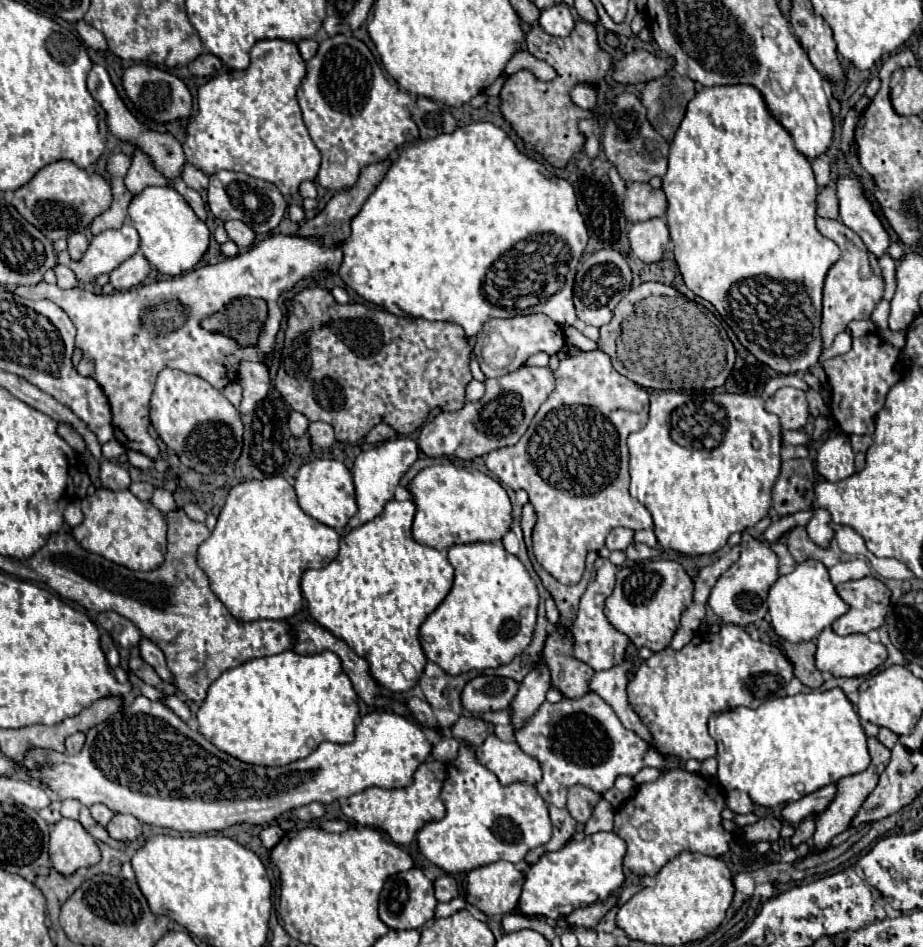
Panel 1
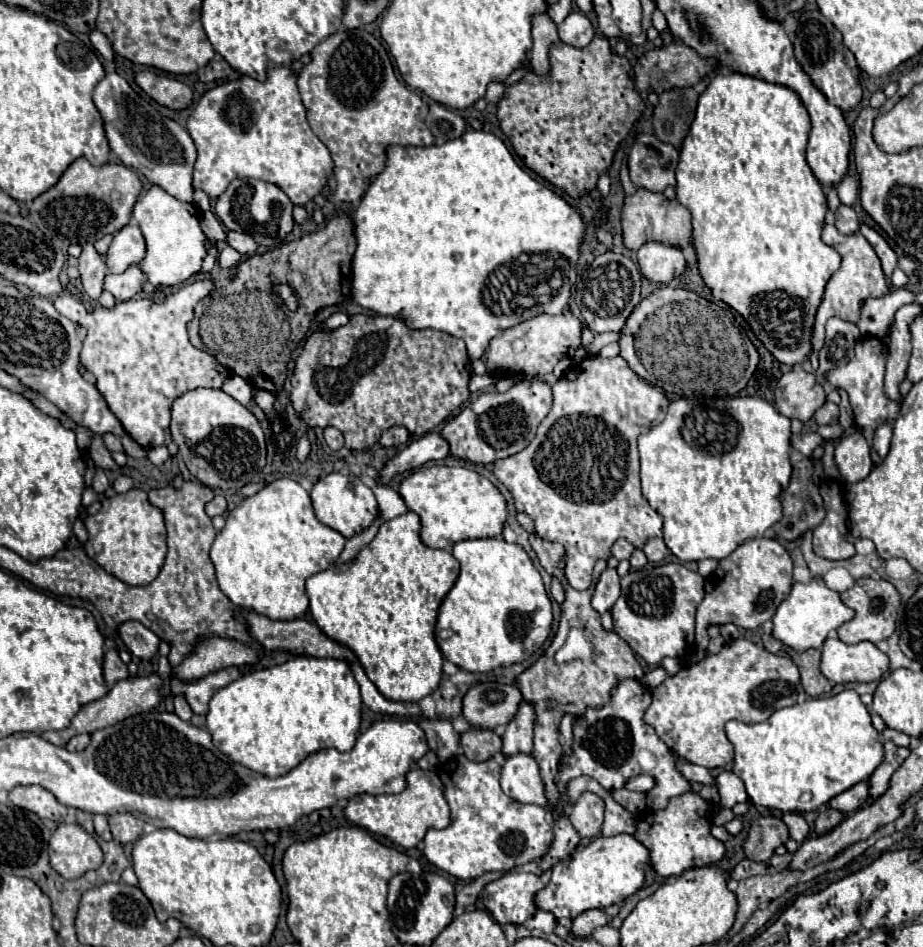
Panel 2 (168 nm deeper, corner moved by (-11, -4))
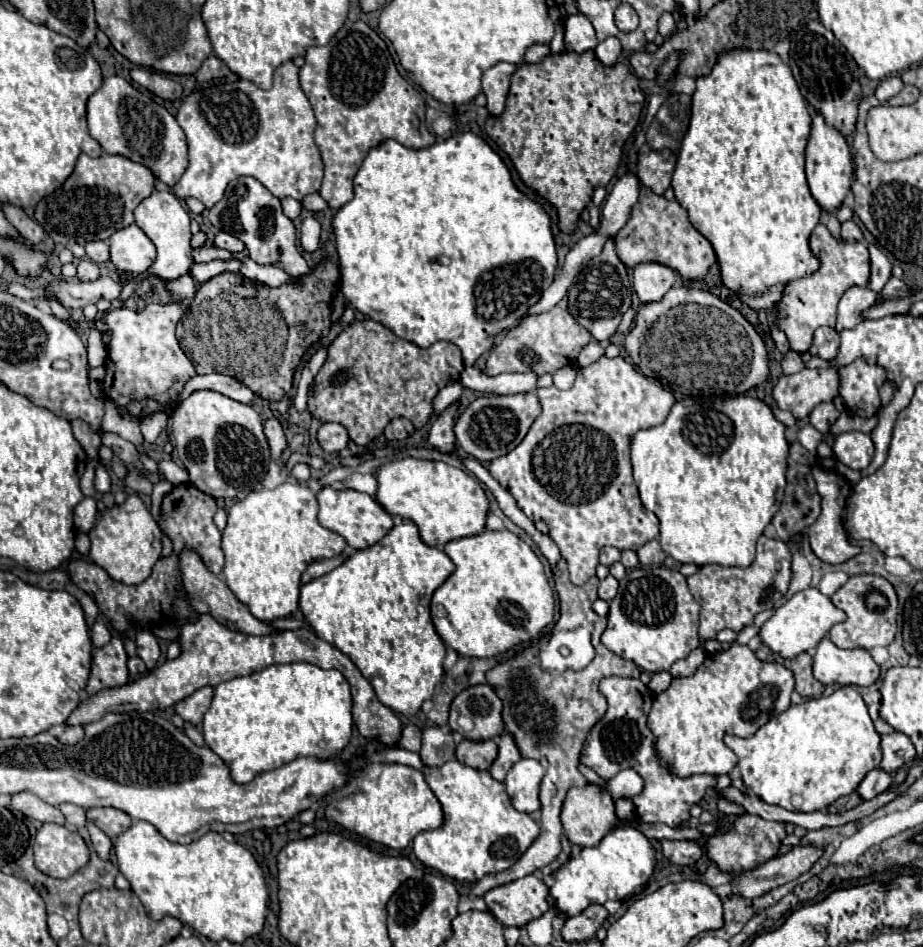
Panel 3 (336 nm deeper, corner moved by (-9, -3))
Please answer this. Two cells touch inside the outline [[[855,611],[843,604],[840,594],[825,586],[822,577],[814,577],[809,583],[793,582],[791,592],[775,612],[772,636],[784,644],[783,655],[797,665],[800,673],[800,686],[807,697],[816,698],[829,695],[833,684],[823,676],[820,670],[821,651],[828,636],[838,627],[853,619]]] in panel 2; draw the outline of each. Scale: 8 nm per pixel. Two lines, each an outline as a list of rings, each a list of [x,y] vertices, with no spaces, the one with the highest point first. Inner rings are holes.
[[[814,577],[809,583],[793,582],[791,592],[775,612],[772,636],[799,653],[809,649],[820,649],[828,636],[838,627],[853,619],[855,611],[843,604],[840,594],[825,586],[822,577]]]
[[[783,647],[783,655],[786,655],[797,665],[800,673],[800,686],[807,697],[816,698],[829,695],[833,684],[823,676],[820,670],[820,649],[809,649],[801,653],[793,651],[790,647]]]

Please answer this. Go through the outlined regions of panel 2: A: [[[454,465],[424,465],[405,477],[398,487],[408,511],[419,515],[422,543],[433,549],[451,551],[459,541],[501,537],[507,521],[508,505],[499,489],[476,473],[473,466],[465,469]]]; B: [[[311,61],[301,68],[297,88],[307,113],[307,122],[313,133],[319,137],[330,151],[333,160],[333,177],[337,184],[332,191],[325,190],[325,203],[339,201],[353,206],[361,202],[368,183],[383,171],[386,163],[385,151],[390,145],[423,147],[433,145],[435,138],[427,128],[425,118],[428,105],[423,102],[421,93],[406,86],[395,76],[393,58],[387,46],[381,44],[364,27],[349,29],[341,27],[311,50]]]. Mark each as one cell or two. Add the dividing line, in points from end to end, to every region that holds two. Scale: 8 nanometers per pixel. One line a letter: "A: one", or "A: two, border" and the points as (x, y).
A: one
B: one

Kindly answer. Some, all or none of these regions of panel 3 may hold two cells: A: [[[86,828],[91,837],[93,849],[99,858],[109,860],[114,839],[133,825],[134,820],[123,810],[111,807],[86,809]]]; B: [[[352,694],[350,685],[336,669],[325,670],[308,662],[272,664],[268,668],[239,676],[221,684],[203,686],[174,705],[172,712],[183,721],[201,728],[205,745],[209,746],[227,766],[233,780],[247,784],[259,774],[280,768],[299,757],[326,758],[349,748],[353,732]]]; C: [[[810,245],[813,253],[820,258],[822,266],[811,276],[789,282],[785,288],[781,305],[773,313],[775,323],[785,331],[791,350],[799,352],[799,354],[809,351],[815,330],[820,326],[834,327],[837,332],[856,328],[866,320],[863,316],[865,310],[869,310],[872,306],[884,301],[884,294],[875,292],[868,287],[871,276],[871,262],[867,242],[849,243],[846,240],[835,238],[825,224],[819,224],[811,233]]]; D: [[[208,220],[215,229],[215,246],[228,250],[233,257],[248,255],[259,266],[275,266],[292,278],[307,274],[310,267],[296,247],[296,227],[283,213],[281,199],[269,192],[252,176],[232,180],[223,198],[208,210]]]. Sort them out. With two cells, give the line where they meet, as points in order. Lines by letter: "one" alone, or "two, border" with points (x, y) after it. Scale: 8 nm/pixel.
A: two, border (88, 821), (92, 821), (112, 840)
B: two, border (214, 687), (212, 699), (201, 718), (200, 726)
C: two, border (867, 287), (852, 285), (842, 294), (837, 305), (834, 327)
D: two, border (215, 232), (224, 230), (232, 233), (242, 242), (246, 251)

